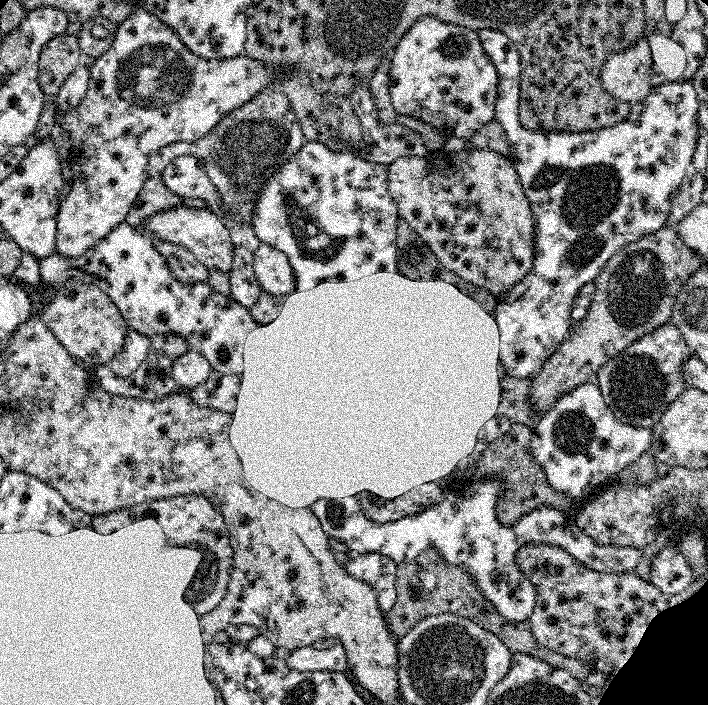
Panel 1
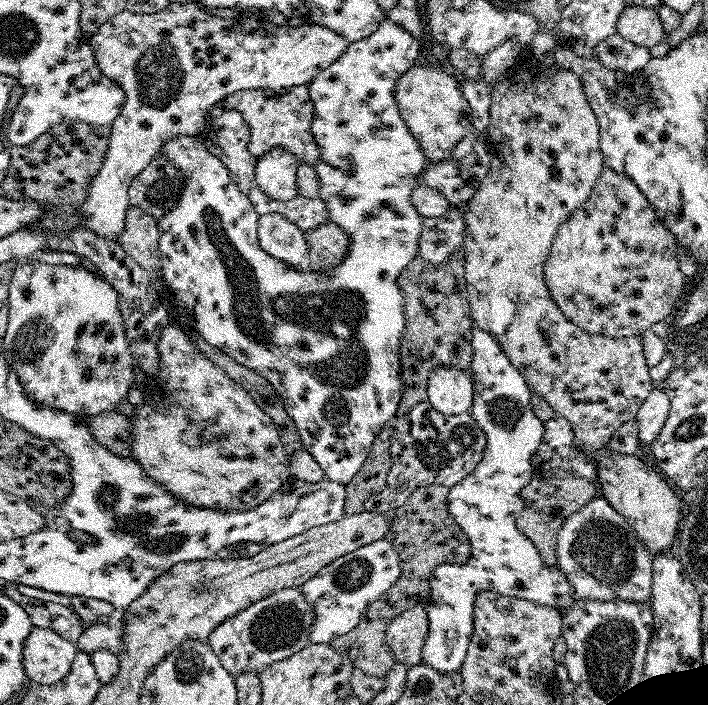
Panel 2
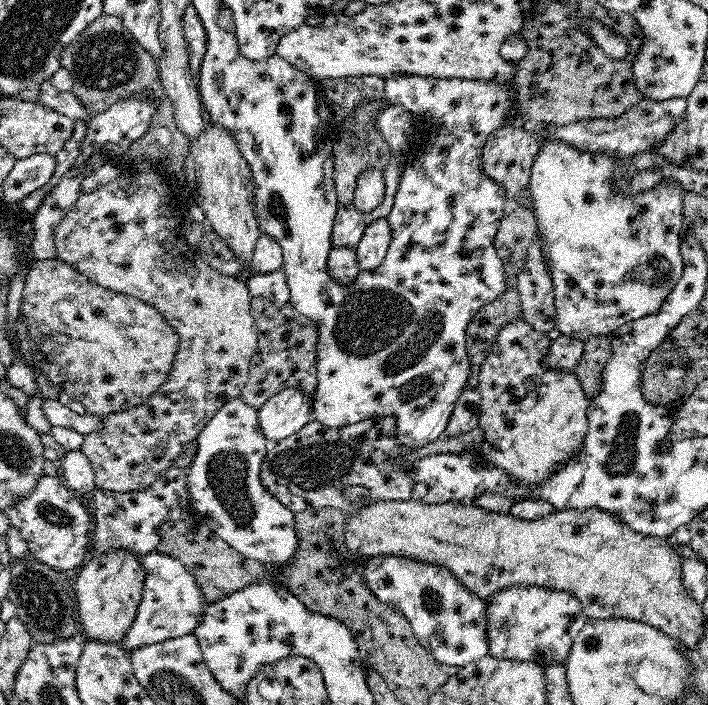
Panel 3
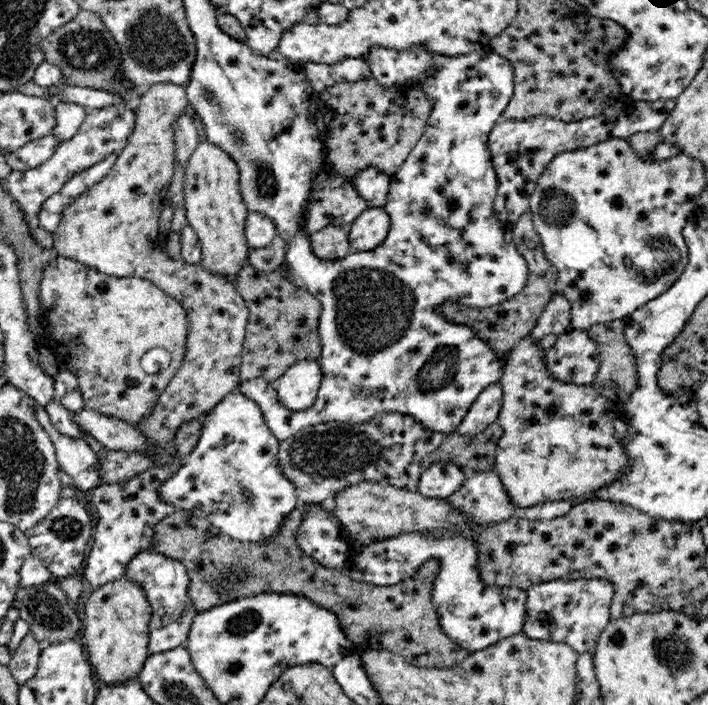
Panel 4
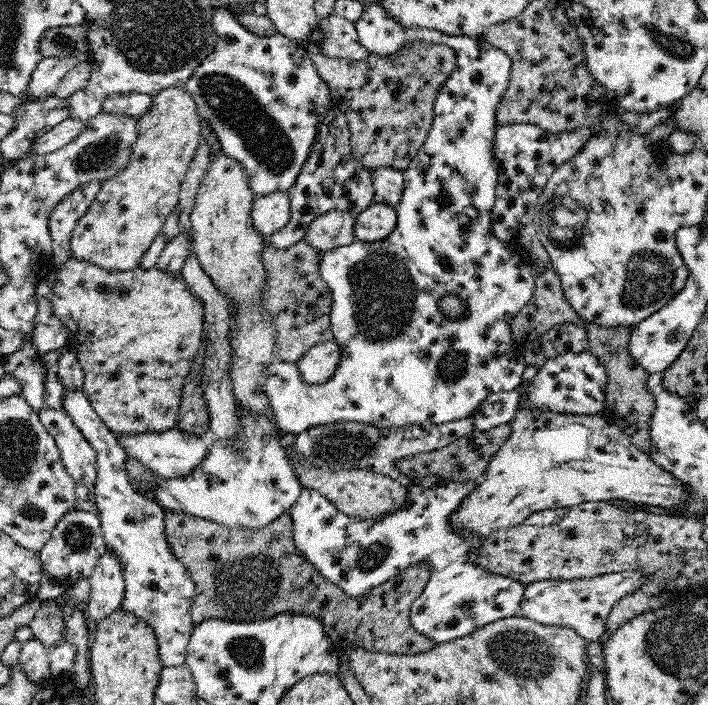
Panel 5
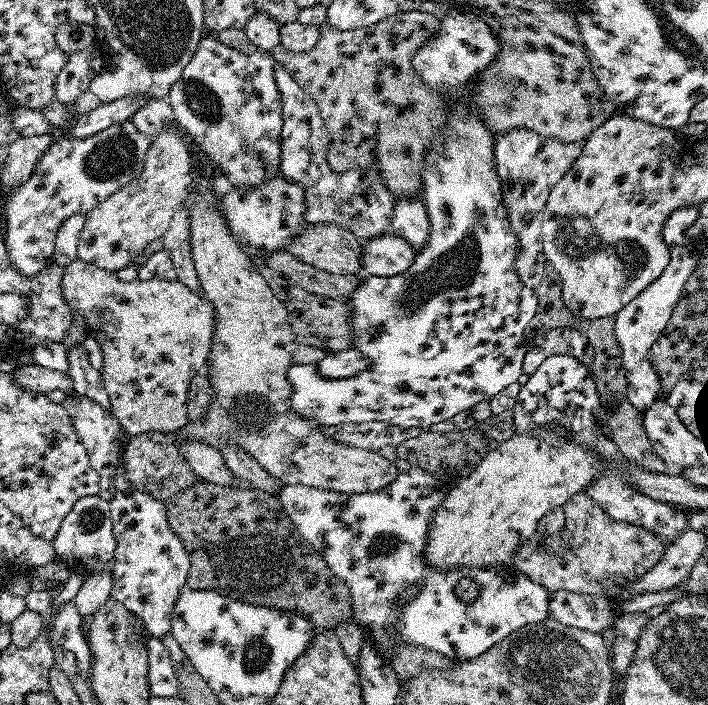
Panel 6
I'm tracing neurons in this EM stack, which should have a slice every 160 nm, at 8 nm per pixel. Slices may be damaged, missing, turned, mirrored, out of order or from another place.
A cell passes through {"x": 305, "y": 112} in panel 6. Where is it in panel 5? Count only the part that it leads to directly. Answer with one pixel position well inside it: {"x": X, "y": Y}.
{"x": 332, "y": 181}

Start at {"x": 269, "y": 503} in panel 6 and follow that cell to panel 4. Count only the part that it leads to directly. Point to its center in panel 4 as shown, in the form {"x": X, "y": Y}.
{"x": 401, "y": 618}

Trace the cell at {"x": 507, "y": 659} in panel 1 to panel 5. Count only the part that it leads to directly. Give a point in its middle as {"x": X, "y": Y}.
{"x": 160, "y": 588}

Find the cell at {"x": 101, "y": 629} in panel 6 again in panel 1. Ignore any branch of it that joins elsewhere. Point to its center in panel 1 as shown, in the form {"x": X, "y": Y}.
{"x": 104, "y": 452}

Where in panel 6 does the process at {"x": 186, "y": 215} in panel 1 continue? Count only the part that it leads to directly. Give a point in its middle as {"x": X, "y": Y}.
{"x": 412, "y": 222}

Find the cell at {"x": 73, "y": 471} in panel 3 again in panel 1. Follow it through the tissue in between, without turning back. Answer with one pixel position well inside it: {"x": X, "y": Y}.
{"x": 308, "y": 658}

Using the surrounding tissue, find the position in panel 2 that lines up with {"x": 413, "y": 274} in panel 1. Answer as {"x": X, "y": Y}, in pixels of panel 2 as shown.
{"x": 284, "y": 387}

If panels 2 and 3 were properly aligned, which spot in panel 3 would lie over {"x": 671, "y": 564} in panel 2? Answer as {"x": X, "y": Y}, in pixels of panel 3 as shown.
{"x": 96, "y": 632}

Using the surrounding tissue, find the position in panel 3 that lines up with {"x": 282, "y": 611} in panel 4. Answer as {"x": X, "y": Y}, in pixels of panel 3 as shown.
{"x": 278, "y": 611}

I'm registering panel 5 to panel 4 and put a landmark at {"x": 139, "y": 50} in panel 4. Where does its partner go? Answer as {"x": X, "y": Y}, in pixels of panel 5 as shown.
{"x": 144, "y": 46}

